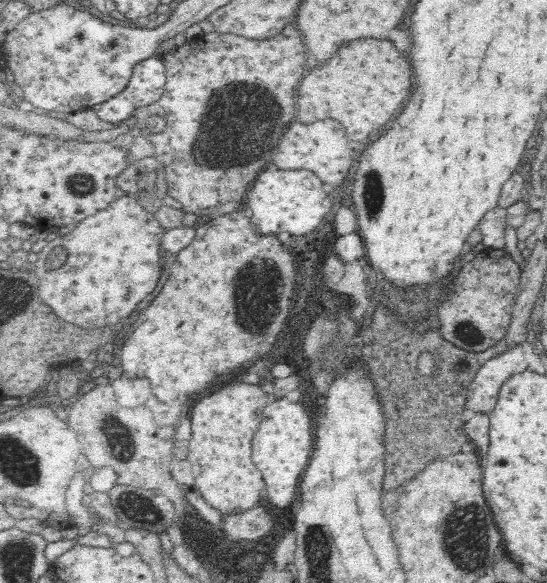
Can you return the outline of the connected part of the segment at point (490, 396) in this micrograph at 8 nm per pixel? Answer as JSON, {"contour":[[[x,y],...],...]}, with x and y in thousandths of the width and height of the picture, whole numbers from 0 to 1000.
{"contour":[[[936,588],[923,604],[899,611],[878,628],[856,660],[848,698],[894,710],[907,698],[921,657],[962,635],[965,623],[954,588]]]}

